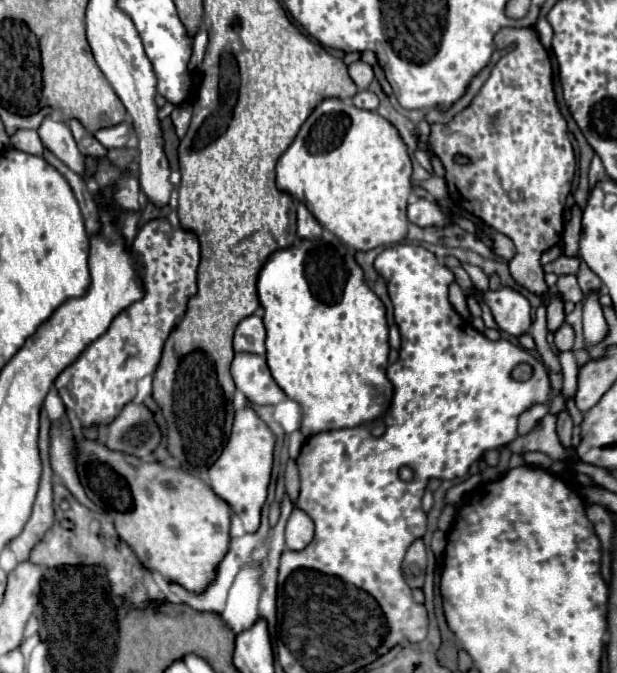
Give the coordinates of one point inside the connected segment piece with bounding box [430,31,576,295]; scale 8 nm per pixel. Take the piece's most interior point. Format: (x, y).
(521, 160)

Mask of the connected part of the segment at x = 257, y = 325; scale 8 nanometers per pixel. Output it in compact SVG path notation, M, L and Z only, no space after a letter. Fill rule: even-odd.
M250 315L250 317L242 319L238 323L238 327L236 327L236 333L234 333L234 351L264 355L266 353L264 339L266 339L266 331L264 331L262 317Z

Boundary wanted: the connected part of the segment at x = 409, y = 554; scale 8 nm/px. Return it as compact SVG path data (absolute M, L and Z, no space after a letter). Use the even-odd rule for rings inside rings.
M422 539L414 541L410 549L406 551L406 557L402 561L402 575L406 583L416 589L424 585L424 571L426 571L426 547Z

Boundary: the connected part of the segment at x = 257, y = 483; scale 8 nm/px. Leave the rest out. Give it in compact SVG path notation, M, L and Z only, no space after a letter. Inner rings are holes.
M244 407L236 411L232 433L228 437L228 443L224 445L220 457L214 461L214 465L201 475L206 483L222 497L232 511L236 511L244 523L244 529L248 533L254 533L260 525L260 509L266 501L266 489L270 483L270 471L273 467L274 433L270 427L254 413L252 407Z

